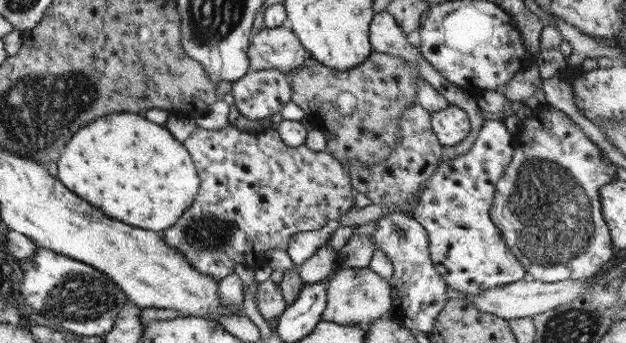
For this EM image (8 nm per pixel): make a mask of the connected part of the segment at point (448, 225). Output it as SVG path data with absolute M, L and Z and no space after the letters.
M500 119L484 121L480 131L476 133L476 139L466 152L437 163L437 168L427 179L426 188L420 192L418 203L411 212L411 217L425 229L432 267L436 269L447 288L458 294L473 295L487 288L512 284L522 280L526 272L503 243L501 233L489 216L496 182L511 160L512 150L511 136L503 121Z

